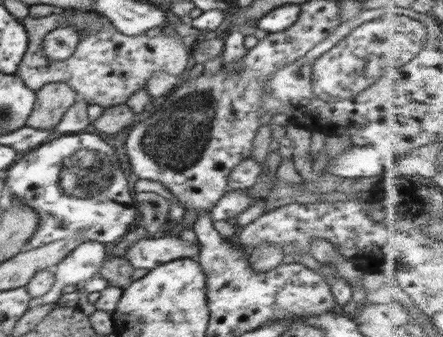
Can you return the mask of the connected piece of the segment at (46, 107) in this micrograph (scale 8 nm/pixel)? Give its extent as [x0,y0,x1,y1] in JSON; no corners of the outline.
[27,83,77,130]

